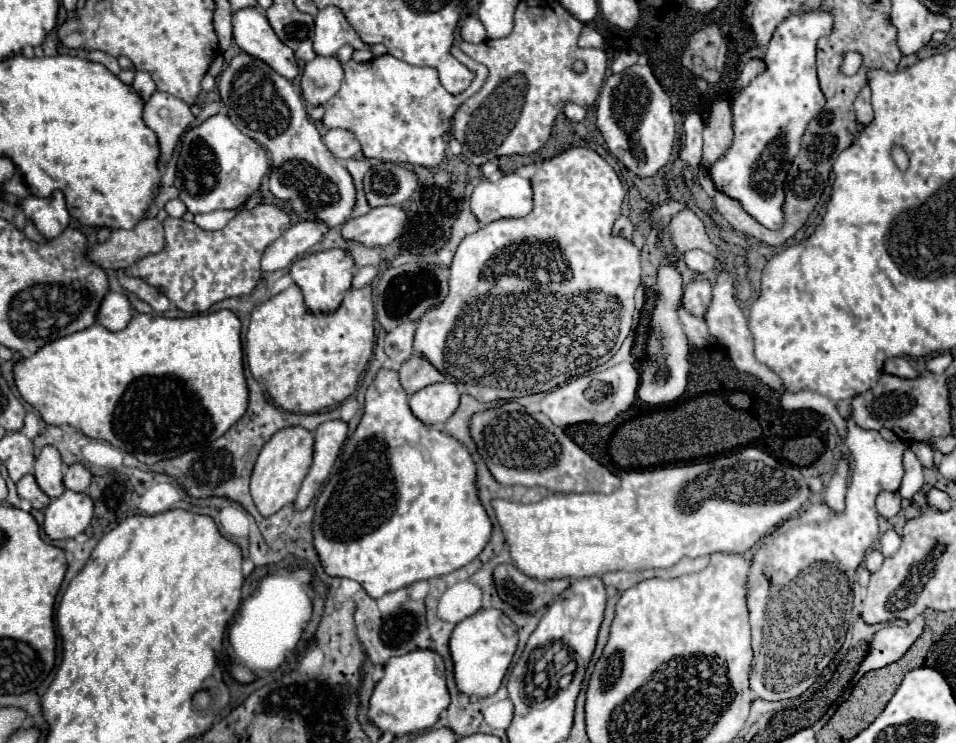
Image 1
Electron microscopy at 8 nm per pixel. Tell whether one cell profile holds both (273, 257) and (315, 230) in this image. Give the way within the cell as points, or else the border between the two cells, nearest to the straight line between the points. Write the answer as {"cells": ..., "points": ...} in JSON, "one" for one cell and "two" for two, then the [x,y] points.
{"cells":"one","points":[[289,253],[298,247]]}

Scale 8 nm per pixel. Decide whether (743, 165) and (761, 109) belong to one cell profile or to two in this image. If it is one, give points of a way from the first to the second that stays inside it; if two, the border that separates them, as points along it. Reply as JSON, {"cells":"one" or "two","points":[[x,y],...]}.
{"cells":"one","points":[[746,155]]}

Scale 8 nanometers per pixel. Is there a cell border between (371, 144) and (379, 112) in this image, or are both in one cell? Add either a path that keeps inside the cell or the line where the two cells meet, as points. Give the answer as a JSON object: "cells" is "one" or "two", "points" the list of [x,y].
{"cells":"one","points":[[376,129]]}

